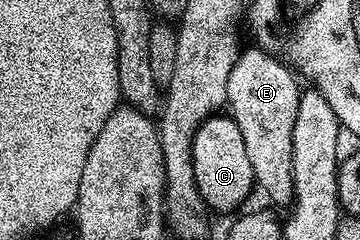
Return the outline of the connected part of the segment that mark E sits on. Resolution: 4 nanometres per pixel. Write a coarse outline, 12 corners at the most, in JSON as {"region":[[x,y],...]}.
{"region":[[255,45],[238,54],[226,106],[256,186],[288,208],[301,87]]}

